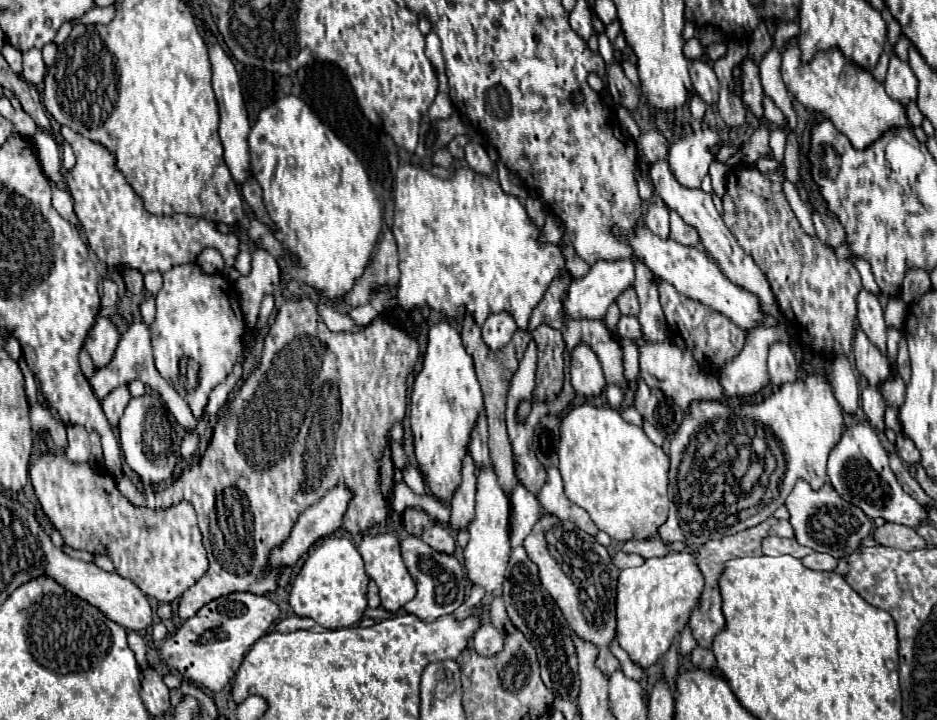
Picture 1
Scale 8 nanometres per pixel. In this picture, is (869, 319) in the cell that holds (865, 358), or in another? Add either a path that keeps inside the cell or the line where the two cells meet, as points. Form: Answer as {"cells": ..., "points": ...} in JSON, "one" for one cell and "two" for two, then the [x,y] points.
{"cells":"two","points":[[857,327],[862,329],[866,333],[868,340],[887,357]]}

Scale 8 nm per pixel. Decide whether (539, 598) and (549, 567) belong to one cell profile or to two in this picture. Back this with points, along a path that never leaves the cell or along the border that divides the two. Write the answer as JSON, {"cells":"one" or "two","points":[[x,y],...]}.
{"cells":"two","points":[[523,545],[527,555],[538,565],[540,582],[556,601],[558,608],[562,611],[564,618],[566,618],[570,628],[573,630],[574,636]]}

